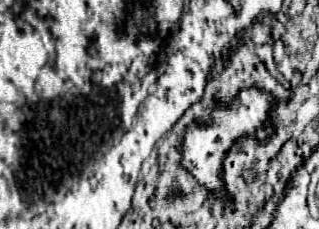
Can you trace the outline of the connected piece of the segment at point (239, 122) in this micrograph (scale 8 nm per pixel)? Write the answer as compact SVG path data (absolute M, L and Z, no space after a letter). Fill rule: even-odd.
M246 87L240 89L238 95L232 101L214 101L212 111L210 111L210 121L198 123L192 121L186 131L184 139L180 145L180 165L194 175L200 187L208 189L210 193L220 193L224 201L226 199L226 185L224 185L224 157L230 151L230 147L244 135L254 137L258 143L266 143L274 135L274 127L266 125L266 121L272 117L276 107L276 99L272 93L266 93L264 89L258 87Z

